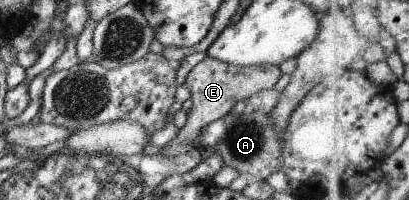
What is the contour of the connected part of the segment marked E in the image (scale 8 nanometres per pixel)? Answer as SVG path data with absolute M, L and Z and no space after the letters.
M208 56L201 59L185 78L185 84L190 92L190 100L193 104L192 109L187 114L185 125L177 132L175 139L161 147L160 154L165 157L175 157L184 154L188 149L194 148L193 140L198 137L202 126L216 119L221 119L235 106L238 100L272 89L281 76L280 71L279 67L269 64L239 67Z

